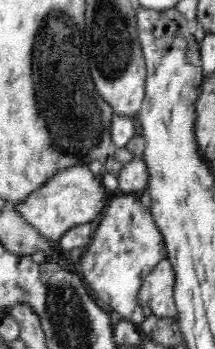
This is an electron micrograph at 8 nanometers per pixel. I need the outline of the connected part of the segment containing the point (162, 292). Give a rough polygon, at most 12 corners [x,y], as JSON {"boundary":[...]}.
{"boundary":[[165,258],[141,283],[137,302],[179,319],[176,270]]}

